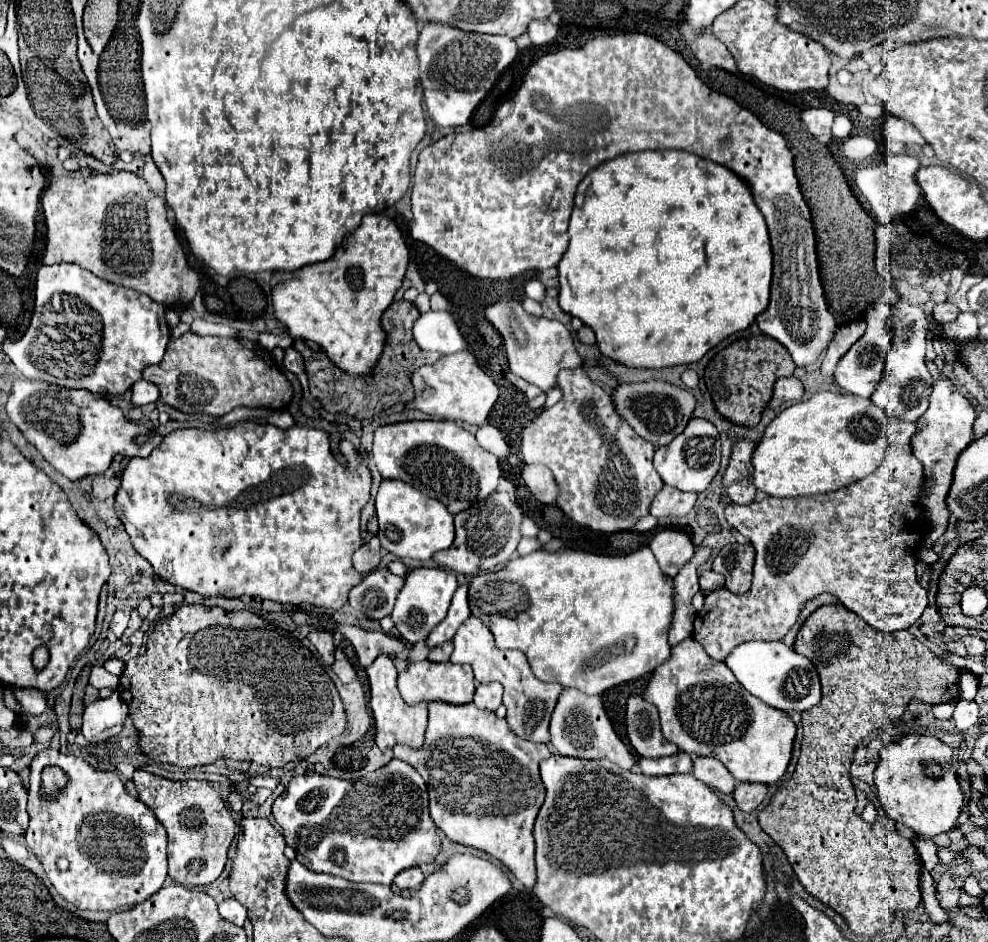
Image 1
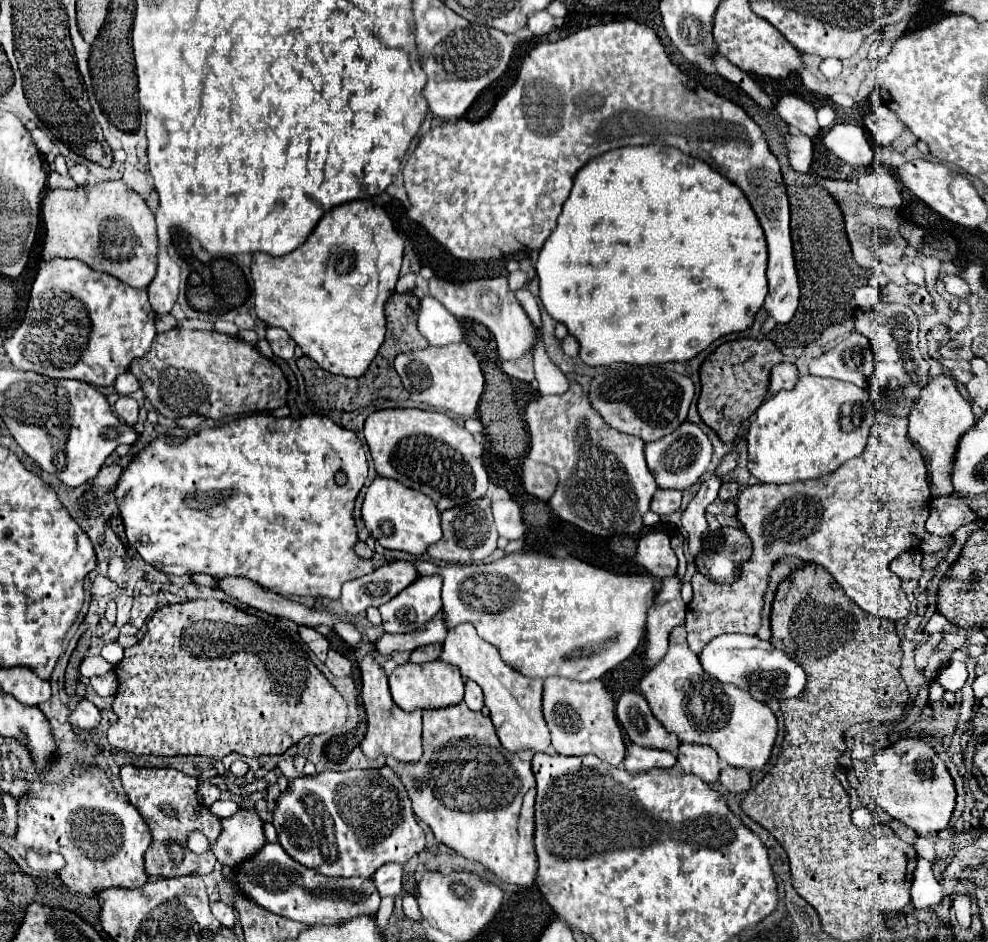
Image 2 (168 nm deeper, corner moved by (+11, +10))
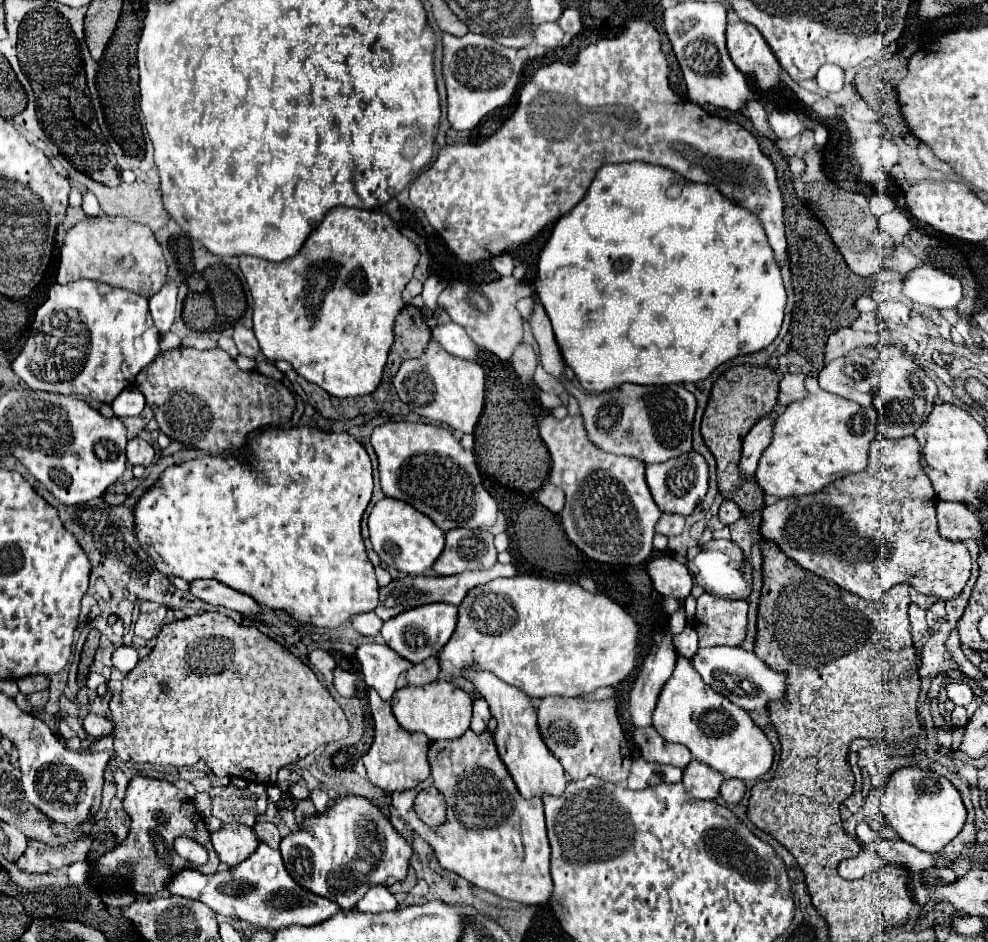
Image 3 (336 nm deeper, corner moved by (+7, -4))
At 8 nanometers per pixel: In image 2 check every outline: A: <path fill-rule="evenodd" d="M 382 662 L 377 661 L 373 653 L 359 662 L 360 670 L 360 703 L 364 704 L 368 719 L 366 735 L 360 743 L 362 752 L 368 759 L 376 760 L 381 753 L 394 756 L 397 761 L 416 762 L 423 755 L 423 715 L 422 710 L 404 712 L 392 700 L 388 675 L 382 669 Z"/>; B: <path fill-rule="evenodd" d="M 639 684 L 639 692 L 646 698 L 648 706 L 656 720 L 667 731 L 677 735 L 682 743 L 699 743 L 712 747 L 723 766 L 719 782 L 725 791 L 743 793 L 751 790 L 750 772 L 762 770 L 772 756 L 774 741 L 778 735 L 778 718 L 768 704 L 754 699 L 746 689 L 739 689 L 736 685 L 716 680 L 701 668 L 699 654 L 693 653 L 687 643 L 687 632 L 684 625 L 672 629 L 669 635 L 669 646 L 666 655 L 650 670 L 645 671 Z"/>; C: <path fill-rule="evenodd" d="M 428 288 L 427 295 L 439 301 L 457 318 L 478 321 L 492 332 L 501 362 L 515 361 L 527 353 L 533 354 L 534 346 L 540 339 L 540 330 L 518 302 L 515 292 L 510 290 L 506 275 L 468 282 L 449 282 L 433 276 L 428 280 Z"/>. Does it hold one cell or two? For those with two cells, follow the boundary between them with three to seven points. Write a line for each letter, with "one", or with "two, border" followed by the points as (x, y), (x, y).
A: one
B: two, border (723, 766), (738, 766), (745, 768), (749, 772)
C: one

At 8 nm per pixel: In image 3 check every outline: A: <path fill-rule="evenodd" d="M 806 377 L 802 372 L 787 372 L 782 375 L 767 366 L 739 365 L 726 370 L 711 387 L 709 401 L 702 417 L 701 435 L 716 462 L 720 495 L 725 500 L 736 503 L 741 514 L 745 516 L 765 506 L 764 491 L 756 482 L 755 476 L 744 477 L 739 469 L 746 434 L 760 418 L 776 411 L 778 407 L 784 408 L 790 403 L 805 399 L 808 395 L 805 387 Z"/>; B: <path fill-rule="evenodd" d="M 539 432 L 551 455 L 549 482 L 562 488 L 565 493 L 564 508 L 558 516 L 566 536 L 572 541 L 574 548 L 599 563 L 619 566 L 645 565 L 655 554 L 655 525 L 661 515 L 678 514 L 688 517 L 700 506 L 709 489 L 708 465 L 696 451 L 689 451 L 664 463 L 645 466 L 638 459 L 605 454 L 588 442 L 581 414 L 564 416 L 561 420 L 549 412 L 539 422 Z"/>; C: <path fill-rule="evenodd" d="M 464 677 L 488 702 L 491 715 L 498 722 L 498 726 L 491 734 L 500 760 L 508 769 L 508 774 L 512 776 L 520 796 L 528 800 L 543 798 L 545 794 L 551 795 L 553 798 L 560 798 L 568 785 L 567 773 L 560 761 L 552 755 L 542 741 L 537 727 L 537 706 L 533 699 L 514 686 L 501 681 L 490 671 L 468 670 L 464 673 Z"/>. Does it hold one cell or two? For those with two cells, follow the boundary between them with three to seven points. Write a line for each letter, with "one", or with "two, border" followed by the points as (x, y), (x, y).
A: two, border (782, 375), (777, 388), (776, 403), (778, 406)
B: two, border (645, 466), (644, 478), (648, 492), (651, 495), (652, 501), (662, 513)
C: one

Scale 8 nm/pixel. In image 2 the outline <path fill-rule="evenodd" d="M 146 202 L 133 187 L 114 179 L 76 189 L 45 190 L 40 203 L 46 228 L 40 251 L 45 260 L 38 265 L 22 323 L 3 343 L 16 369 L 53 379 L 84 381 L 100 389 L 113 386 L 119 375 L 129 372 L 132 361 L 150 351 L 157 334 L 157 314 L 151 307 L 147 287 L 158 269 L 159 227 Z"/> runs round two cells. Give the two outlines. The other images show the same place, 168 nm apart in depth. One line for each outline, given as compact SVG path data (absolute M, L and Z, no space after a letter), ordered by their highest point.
M110 179L96 185L85 184L76 189L47 188L41 197L41 218L46 228L41 256L45 260L70 258L85 261L91 269L108 273L129 287L147 290L158 269L159 237L155 213L150 211L147 199L143 199L133 187L122 180Z
M70 258L42 260L30 289L26 315L14 334L4 339L6 355L18 370L30 371L53 379L84 381L97 388L113 386L116 378L129 372L132 361L150 351L156 336L155 319L148 292L129 287L120 279L95 269L85 261Z

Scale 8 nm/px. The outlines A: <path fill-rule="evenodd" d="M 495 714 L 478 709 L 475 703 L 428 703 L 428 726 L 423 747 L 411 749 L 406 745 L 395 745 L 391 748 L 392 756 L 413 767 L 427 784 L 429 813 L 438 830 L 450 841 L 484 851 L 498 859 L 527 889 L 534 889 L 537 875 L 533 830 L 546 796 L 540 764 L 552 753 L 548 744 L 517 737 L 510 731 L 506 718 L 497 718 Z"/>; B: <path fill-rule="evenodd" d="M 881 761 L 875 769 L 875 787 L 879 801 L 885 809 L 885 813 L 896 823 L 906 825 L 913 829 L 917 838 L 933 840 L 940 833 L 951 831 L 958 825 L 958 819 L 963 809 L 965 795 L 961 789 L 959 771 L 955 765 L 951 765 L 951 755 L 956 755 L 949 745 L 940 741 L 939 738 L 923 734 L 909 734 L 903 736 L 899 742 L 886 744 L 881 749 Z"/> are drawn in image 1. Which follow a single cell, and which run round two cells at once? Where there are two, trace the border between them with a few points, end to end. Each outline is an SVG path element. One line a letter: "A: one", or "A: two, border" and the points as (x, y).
A: one
B: one

